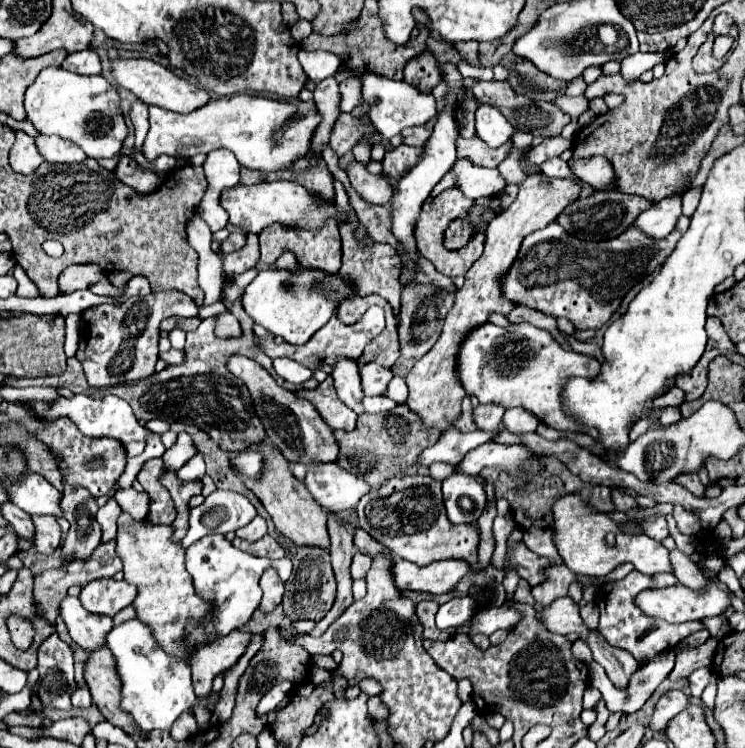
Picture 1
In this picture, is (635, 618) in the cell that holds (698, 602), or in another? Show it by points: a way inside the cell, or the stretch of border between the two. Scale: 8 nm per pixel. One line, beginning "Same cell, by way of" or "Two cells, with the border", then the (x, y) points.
Two cells, with the border (679, 584), (660, 589), (645, 589), (636, 598), (636, 604), (649, 617), (658, 617), (667, 621), (667, 623), (681, 624), (702, 621)

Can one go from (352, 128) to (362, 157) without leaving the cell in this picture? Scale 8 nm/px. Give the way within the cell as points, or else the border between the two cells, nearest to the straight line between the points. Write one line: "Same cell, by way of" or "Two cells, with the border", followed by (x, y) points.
Two cells, with the border (352, 151), (353, 147), (356, 147), (361, 141), (364, 140), (367, 140), (372, 148)

